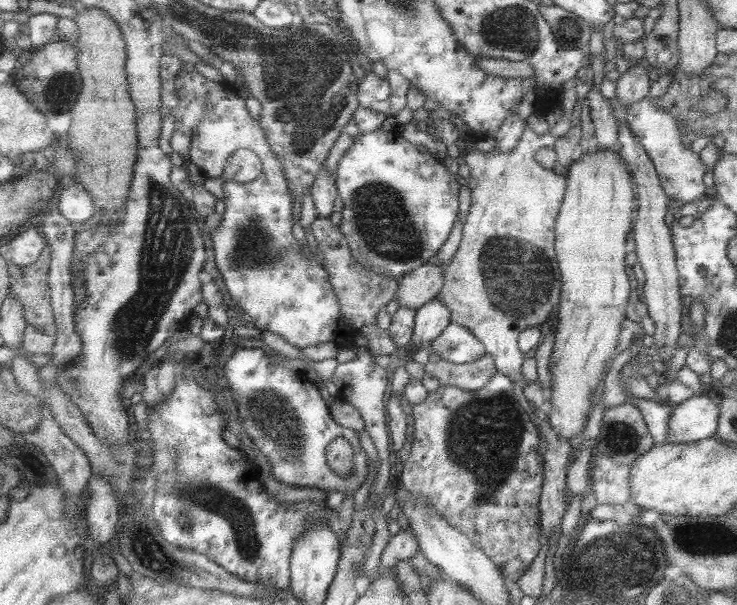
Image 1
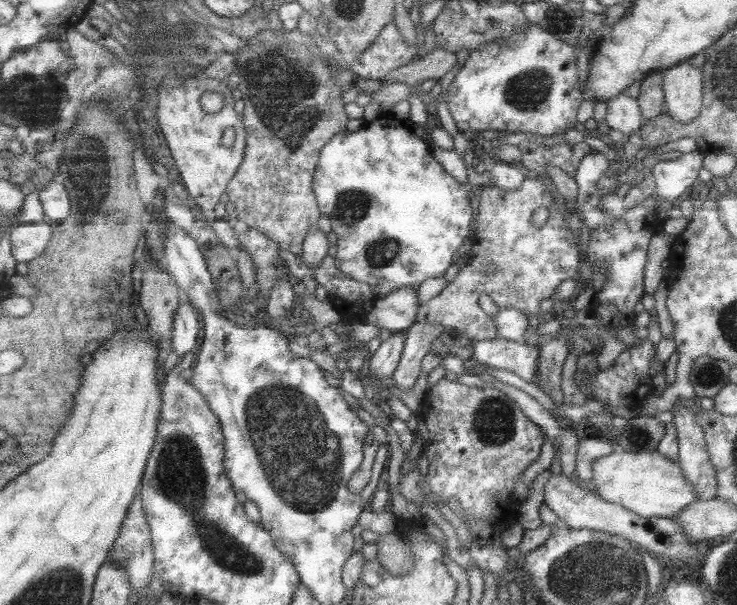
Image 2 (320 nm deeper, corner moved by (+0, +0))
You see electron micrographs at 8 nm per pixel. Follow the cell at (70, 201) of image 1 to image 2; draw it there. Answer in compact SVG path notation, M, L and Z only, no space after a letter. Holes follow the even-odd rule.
M61 179L49 181L39 191L46 220L57 224L71 214L71 197Z

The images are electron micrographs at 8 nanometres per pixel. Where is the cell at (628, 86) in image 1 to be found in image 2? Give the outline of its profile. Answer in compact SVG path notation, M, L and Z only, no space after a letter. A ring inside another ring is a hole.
M620 94L606 105L606 123L609 129L619 131L630 138L643 127L644 118L637 98Z

